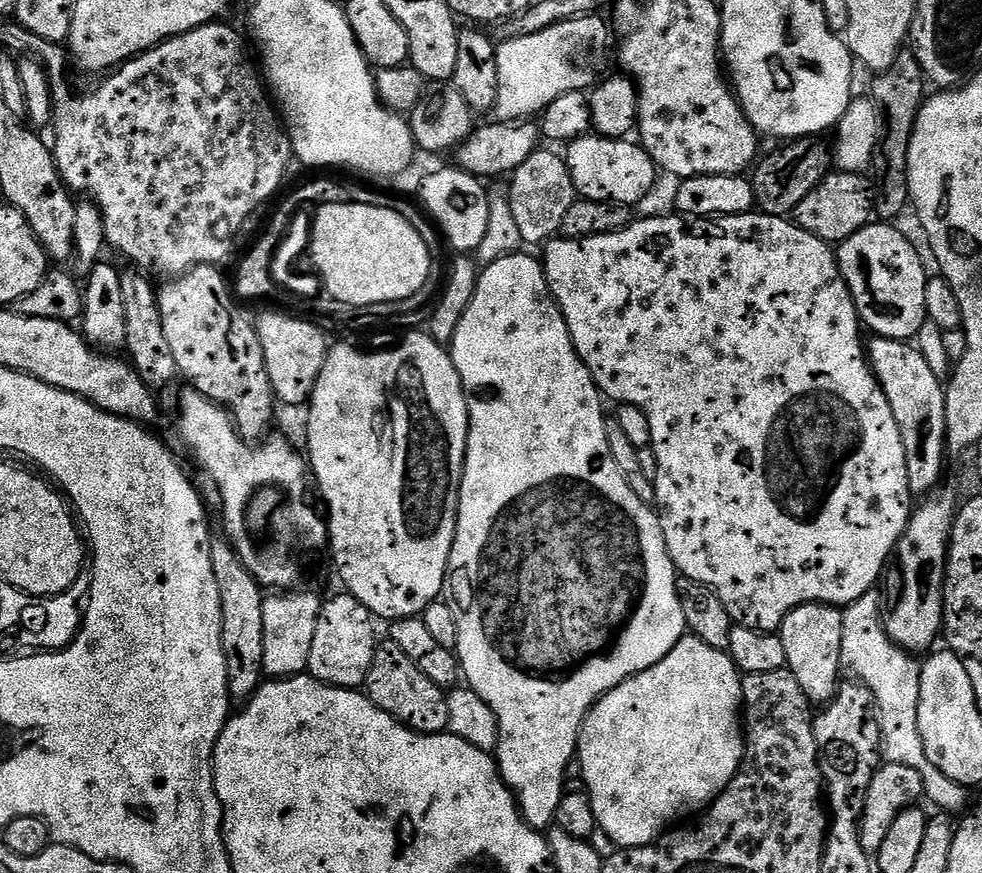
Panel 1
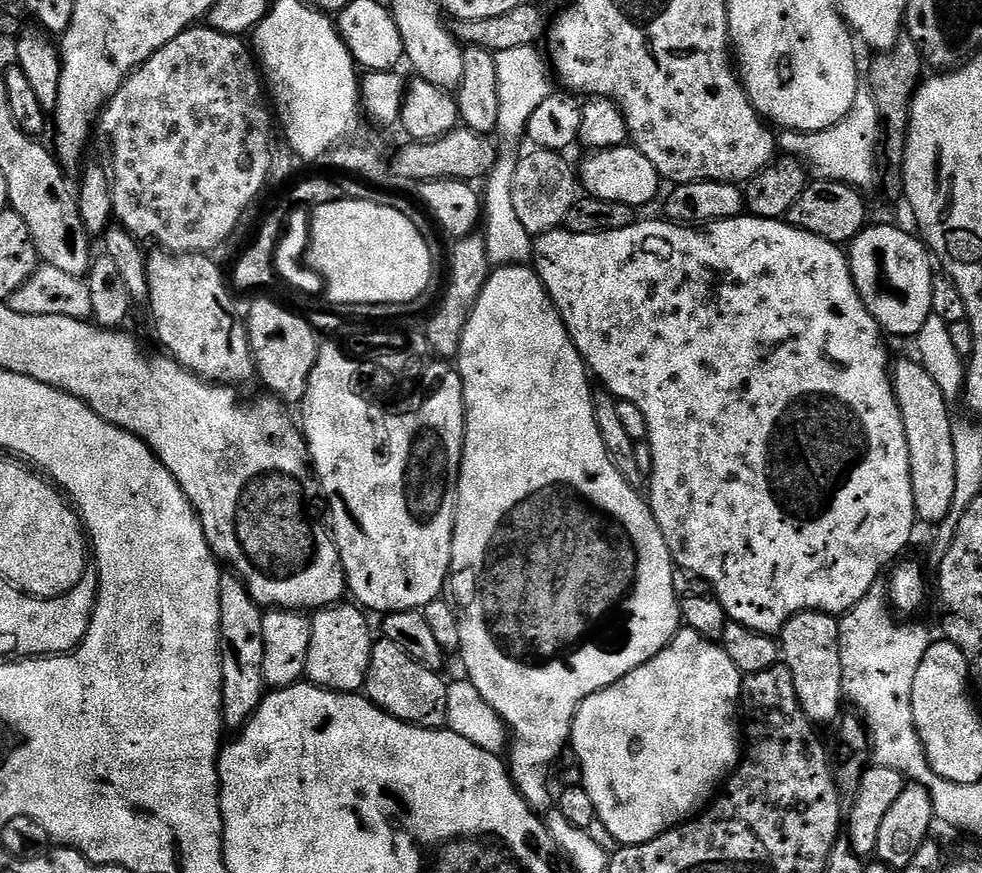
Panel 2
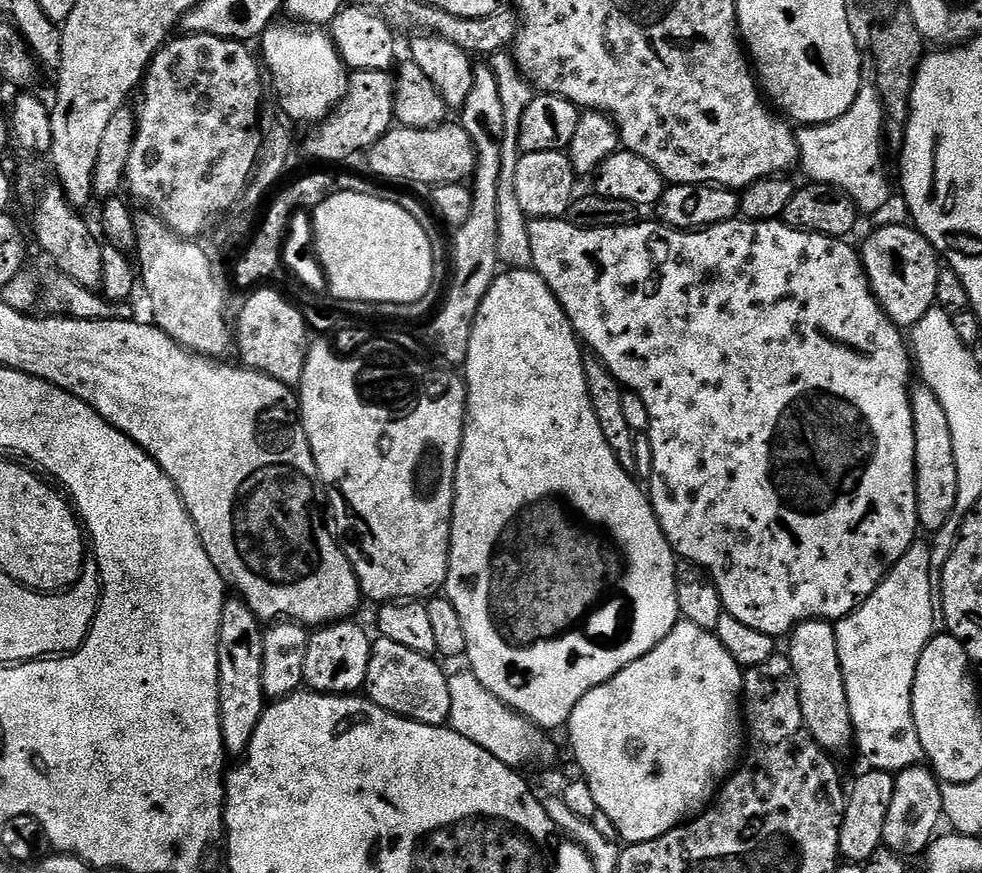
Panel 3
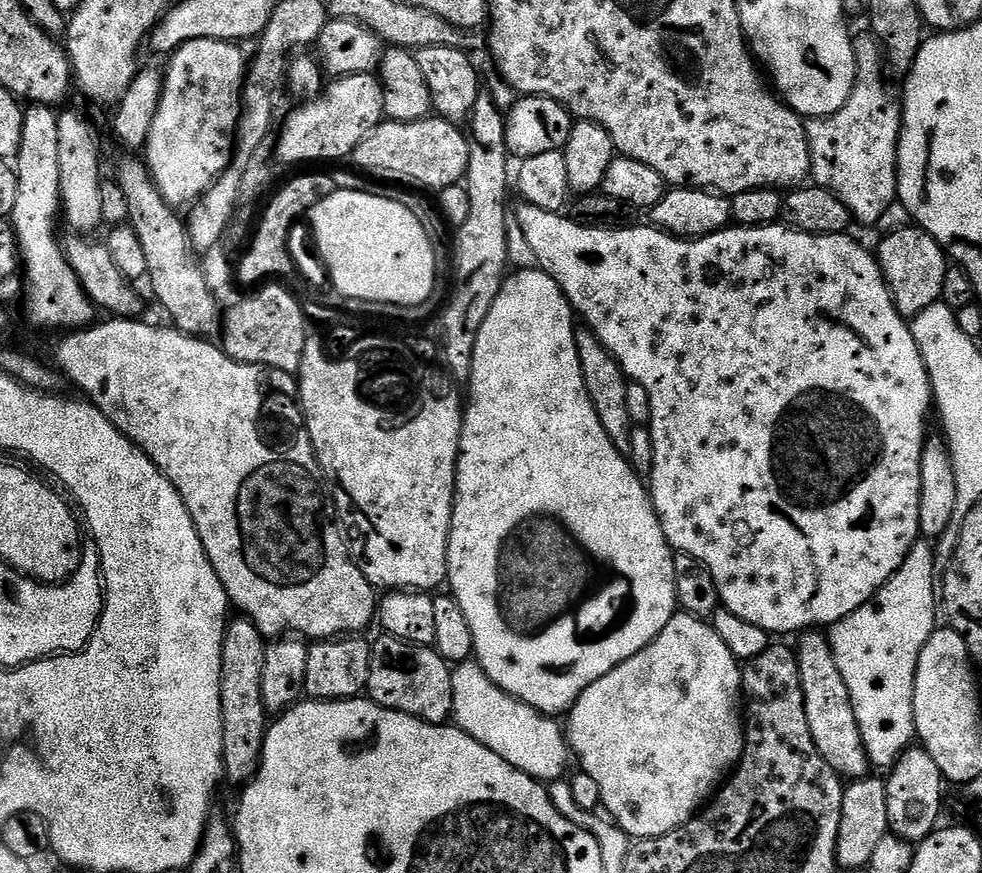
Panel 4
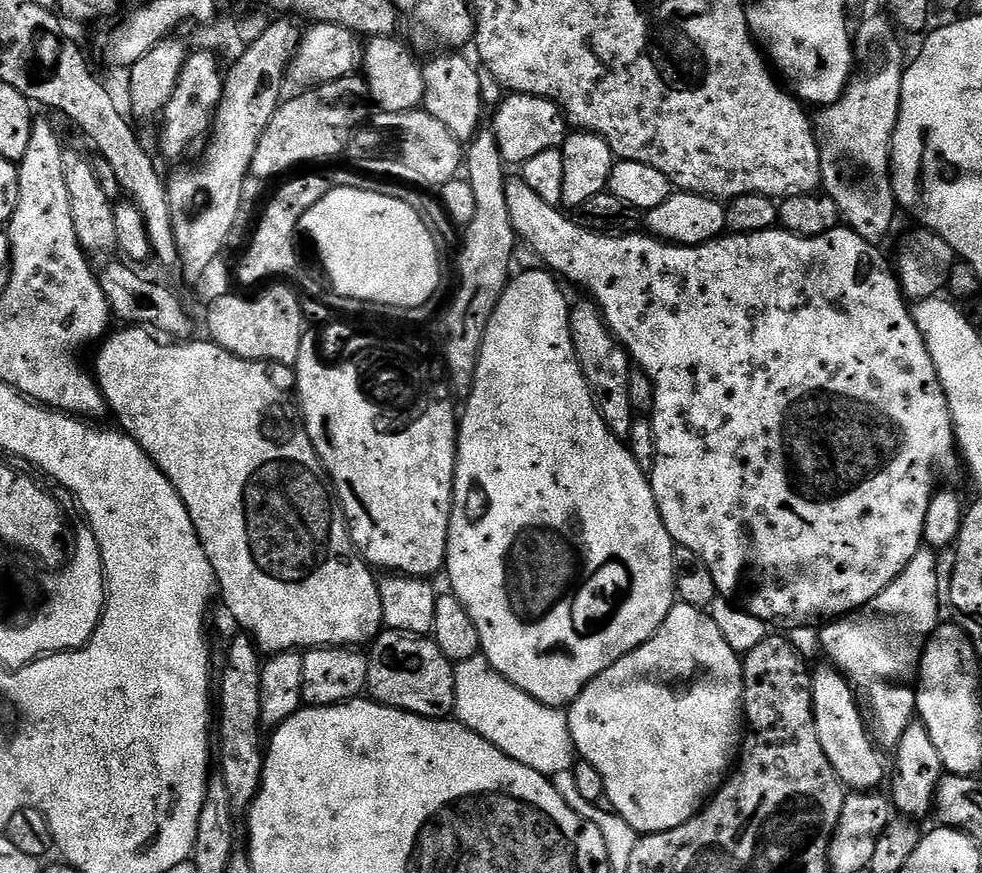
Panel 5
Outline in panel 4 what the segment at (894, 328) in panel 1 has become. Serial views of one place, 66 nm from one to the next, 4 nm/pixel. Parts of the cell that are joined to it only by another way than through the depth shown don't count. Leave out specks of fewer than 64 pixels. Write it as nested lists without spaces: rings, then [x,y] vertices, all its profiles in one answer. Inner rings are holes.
[[[919,226],[900,228],[892,232],[880,244],[878,259],[884,280],[896,309],[901,316],[911,318],[937,303],[942,294],[942,282],[946,282],[946,270],[950,261],[945,250],[936,239]]]

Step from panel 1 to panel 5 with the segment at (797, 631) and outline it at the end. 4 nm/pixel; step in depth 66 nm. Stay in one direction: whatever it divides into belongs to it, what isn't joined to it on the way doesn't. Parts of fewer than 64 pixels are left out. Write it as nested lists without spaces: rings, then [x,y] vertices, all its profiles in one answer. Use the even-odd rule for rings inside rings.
[[[823,663],[817,668],[813,667],[810,672],[812,721],[818,734],[818,746],[822,746],[822,754],[826,754],[834,774],[845,789],[852,792],[879,789],[879,784],[884,780],[884,764],[876,754],[877,749],[870,743],[861,709],[860,712],[856,709],[857,701],[850,691],[849,681],[831,663]]]

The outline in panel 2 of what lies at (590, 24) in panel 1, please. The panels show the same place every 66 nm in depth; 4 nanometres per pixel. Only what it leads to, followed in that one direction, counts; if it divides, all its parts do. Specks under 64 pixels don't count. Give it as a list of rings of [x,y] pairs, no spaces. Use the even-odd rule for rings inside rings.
[[[518,46],[515,50],[502,50],[495,53],[496,65],[498,66],[498,126],[496,132],[508,144],[516,144],[525,139],[528,130],[528,119],[546,98],[554,91],[554,73],[546,59],[545,53],[536,46]]]

